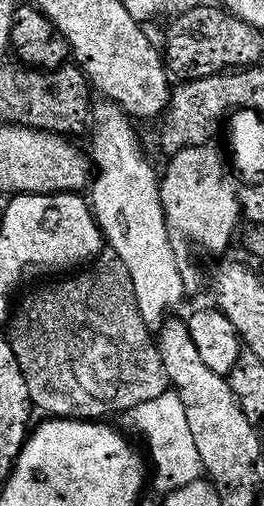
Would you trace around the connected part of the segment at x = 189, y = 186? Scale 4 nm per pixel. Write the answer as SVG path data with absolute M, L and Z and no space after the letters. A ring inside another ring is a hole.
M213 145L204 147L184 147L180 153L168 160L169 168L163 171L161 179L161 204L165 210L165 222L169 224L174 240L190 239L198 243L205 251L214 251L215 254L224 256L229 247L229 238L237 231L237 221L241 219L243 208L241 195L233 188L231 180L225 176L227 159L213 148Z

